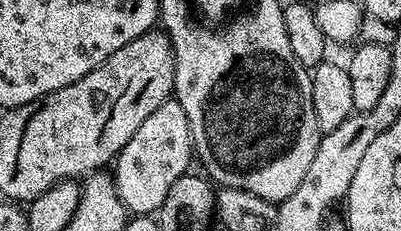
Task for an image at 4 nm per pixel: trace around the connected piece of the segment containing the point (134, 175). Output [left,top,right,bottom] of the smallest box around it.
[112,98,194,215]

